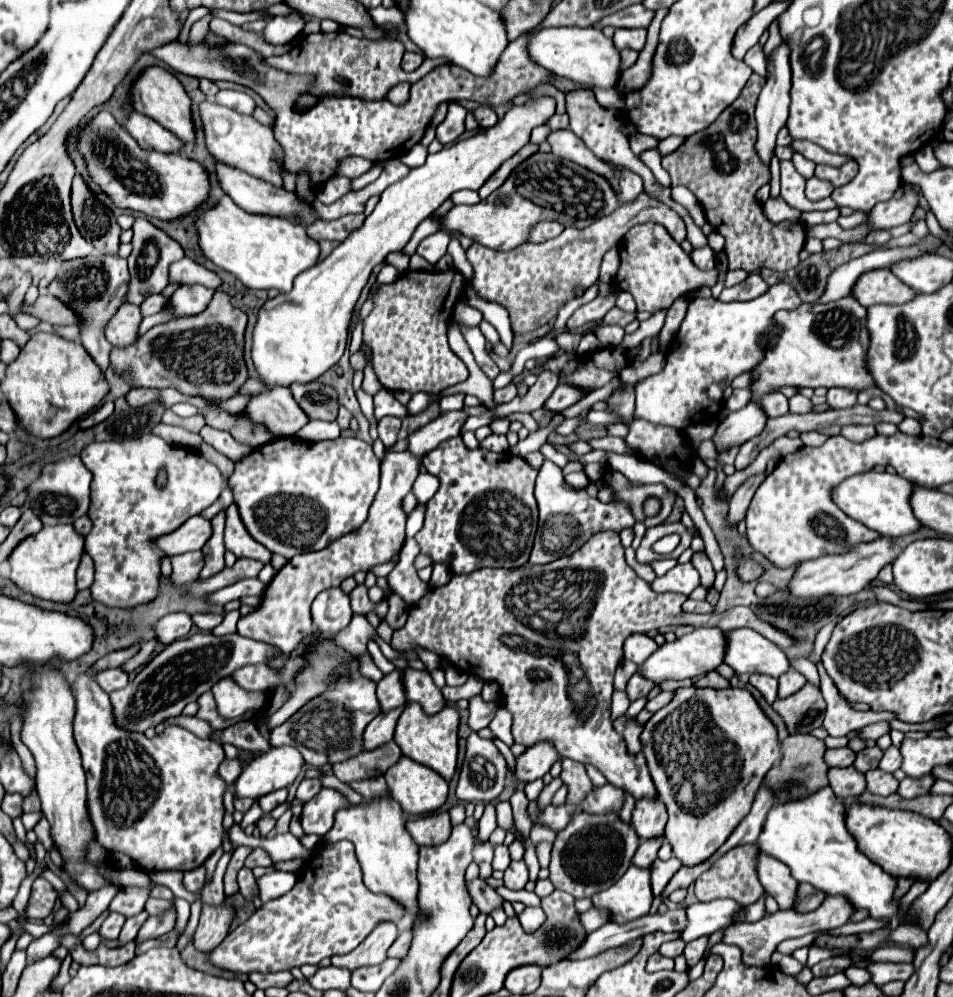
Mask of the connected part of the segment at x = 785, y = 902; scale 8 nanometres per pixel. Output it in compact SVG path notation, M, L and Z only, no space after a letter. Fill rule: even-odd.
M759 854L757 872L759 872L759 880L763 888L777 900L779 910L793 908L799 882L791 876L787 866L779 860L773 860L771 856Z

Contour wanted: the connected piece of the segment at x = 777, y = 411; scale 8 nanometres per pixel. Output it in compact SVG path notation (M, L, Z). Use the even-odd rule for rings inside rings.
M773 392L773 394L767 394L767 396L753 396L751 402L755 402L759 408L763 408L765 416L767 418L777 418L777 416L785 416L789 412L789 406L787 406L787 398L781 394L781 392Z

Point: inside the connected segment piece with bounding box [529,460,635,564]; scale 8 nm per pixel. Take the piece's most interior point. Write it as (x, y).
(568, 516)

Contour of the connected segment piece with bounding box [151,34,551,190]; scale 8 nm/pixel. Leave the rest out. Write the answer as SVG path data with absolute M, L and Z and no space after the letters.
M519 36L511 42L503 56L499 56L499 64L491 76L471 76L471 72L445 64L435 68L431 74L423 76L419 82L411 86L409 100L401 106L391 104L387 98L383 100L363 100L363 98L339 98L339 96L321 96L321 100L309 110L295 110L297 96L307 94L313 84L313 76L299 76L279 72L269 64L263 64L263 56L245 44L227 44L227 48L207 48L207 44L189 44L173 40L165 46L159 46L151 52L151 56L163 60L171 70L193 76L207 78L211 82L229 80L241 86L255 90L267 106L275 112L273 134L275 140L283 148L283 168L287 172L305 172L309 174L311 188L319 190L327 180L331 180L339 168L339 162L347 156L361 156L371 162L385 162L391 158L399 158L407 154L417 142L421 142L427 124L435 112L435 108L443 100L473 100L481 106L499 106L511 102L517 94L531 90L541 82L549 82L551 72L533 64L527 54L527 38Z

